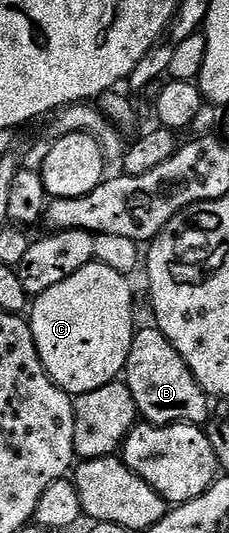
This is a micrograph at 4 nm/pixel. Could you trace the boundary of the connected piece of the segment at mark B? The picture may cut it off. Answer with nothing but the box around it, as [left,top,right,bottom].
[123,328,211,425]

